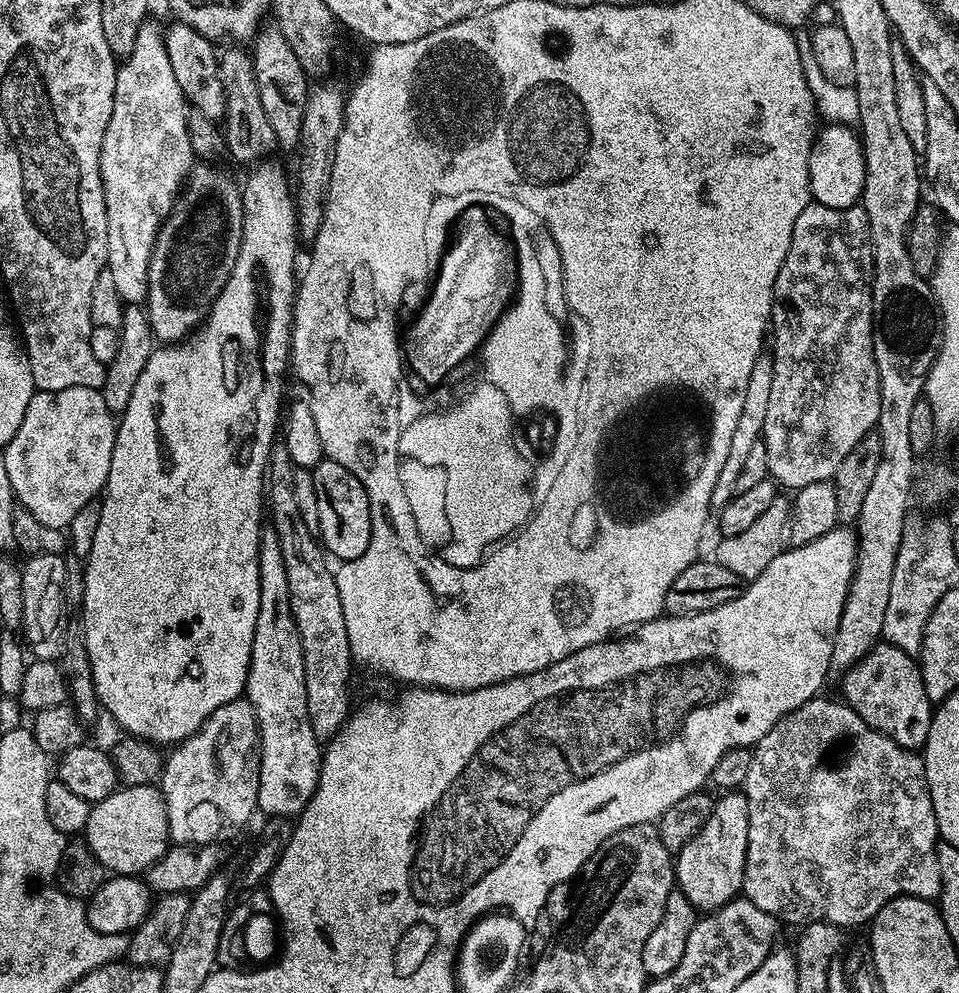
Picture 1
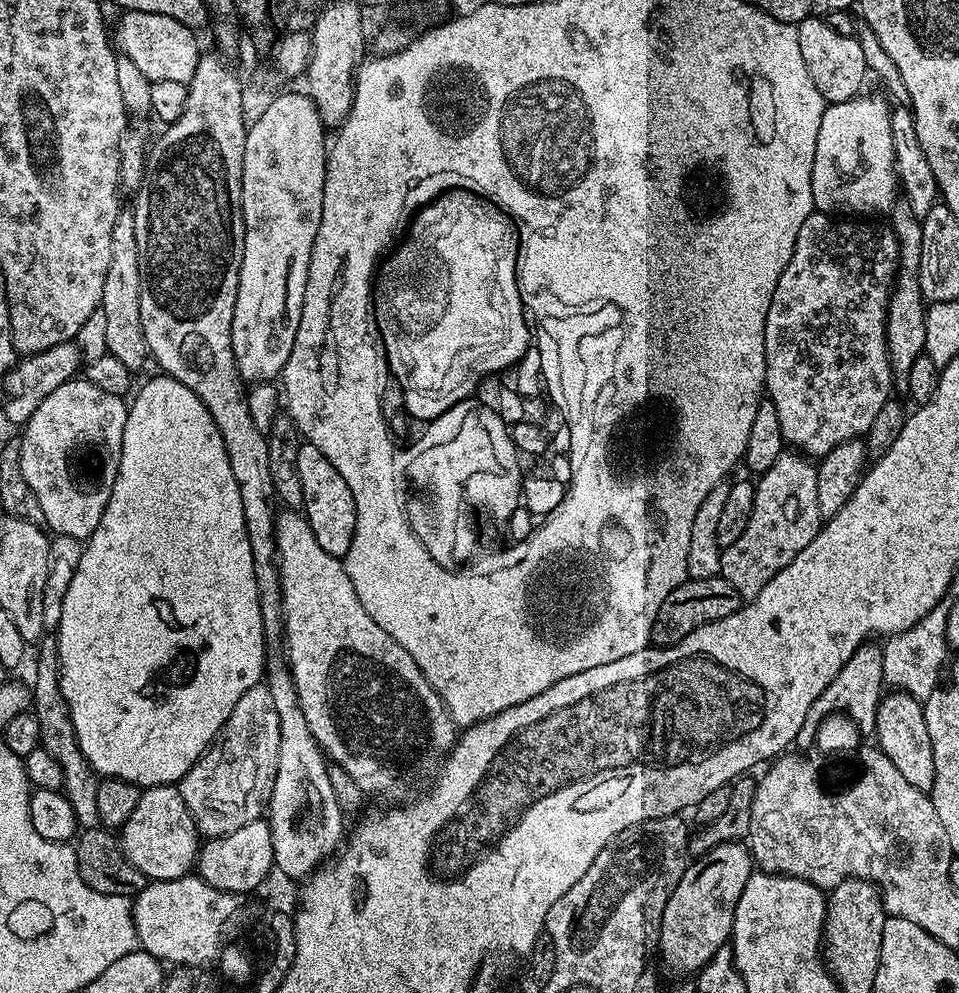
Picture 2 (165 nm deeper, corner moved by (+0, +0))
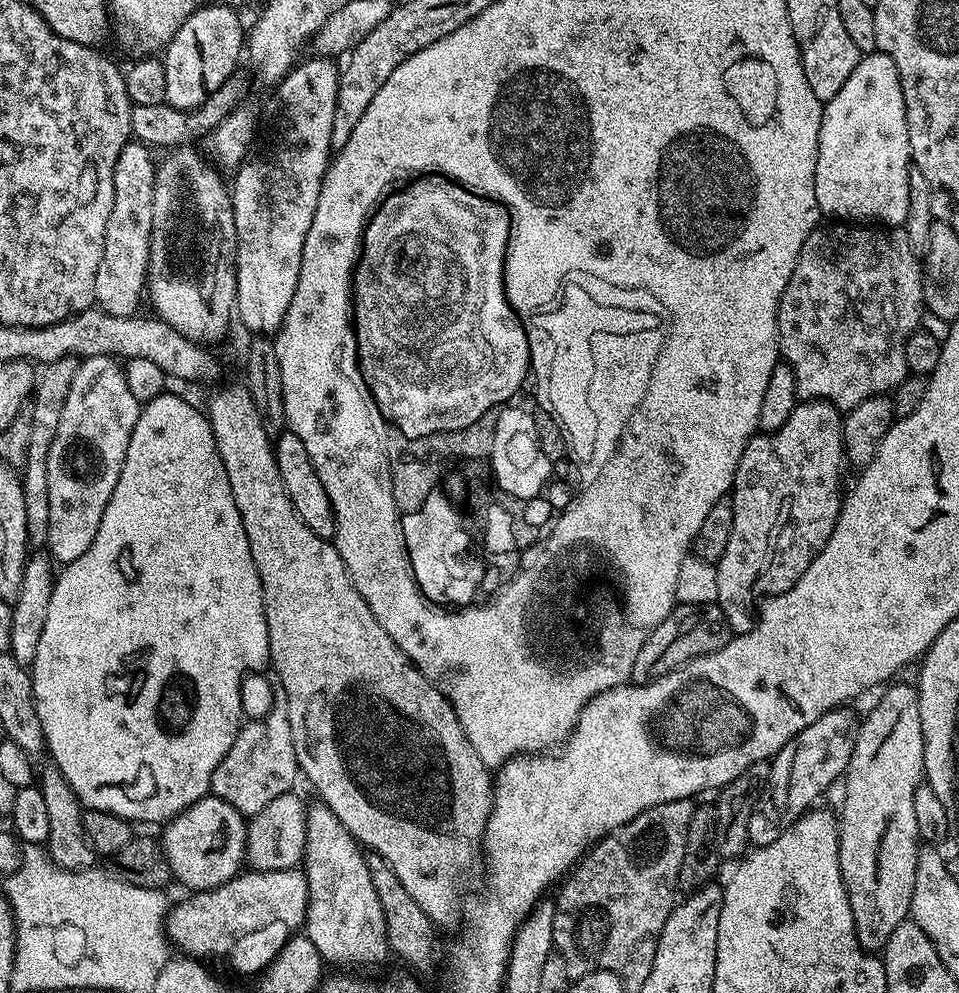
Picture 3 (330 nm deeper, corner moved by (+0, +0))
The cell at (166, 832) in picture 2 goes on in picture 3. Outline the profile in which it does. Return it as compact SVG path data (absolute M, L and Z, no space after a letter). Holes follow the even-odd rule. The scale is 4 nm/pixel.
M209 794L194 802L162 828L164 853L173 877L196 892L210 892L235 879L246 864L248 825L245 813L222 798Z

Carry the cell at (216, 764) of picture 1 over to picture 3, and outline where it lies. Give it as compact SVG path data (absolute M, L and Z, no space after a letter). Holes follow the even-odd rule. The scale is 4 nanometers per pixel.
M269 675L268 684L277 704L268 712L265 720L249 719L240 729L230 748L230 754L222 758L218 770L214 770L211 795L230 802L240 812L255 814L261 812L278 794L286 794L297 787L298 765L294 754L294 738L290 730L288 704L283 700L282 682Z

